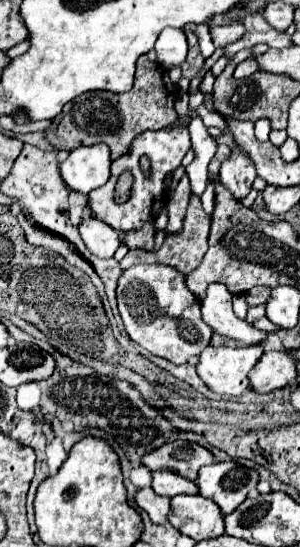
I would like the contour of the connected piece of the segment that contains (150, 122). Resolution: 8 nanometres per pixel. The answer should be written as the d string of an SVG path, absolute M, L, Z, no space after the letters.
M140 56L136 62L136 78L134 88L124 94L112 94L112 92L86 92L78 98L70 100L64 110L62 118L56 124L56 140L52 140L52 146L56 150L74 150L78 146L92 146L98 142L106 142L112 152L112 160L126 154L126 148L130 146L132 138L138 136L144 130L158 130L166 124L172 124L178 120L178 114L174 110L176 100L176 86L170 82L168 74L156 64L150 62L148 56Z

